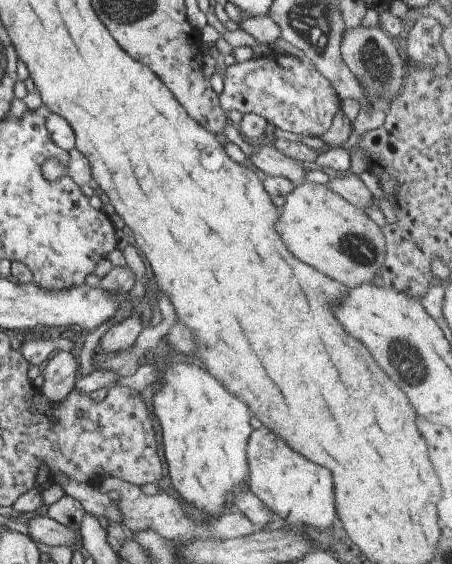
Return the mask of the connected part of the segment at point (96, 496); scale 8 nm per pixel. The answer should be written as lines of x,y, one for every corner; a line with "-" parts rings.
55,475
51,480
56,482
66,495
74,497
81,504
86,515
106,518
107,521
120,524
121,512
117,502
111,500
106,492
101,492
98,488
93,489
91,485
78,484
64,475

